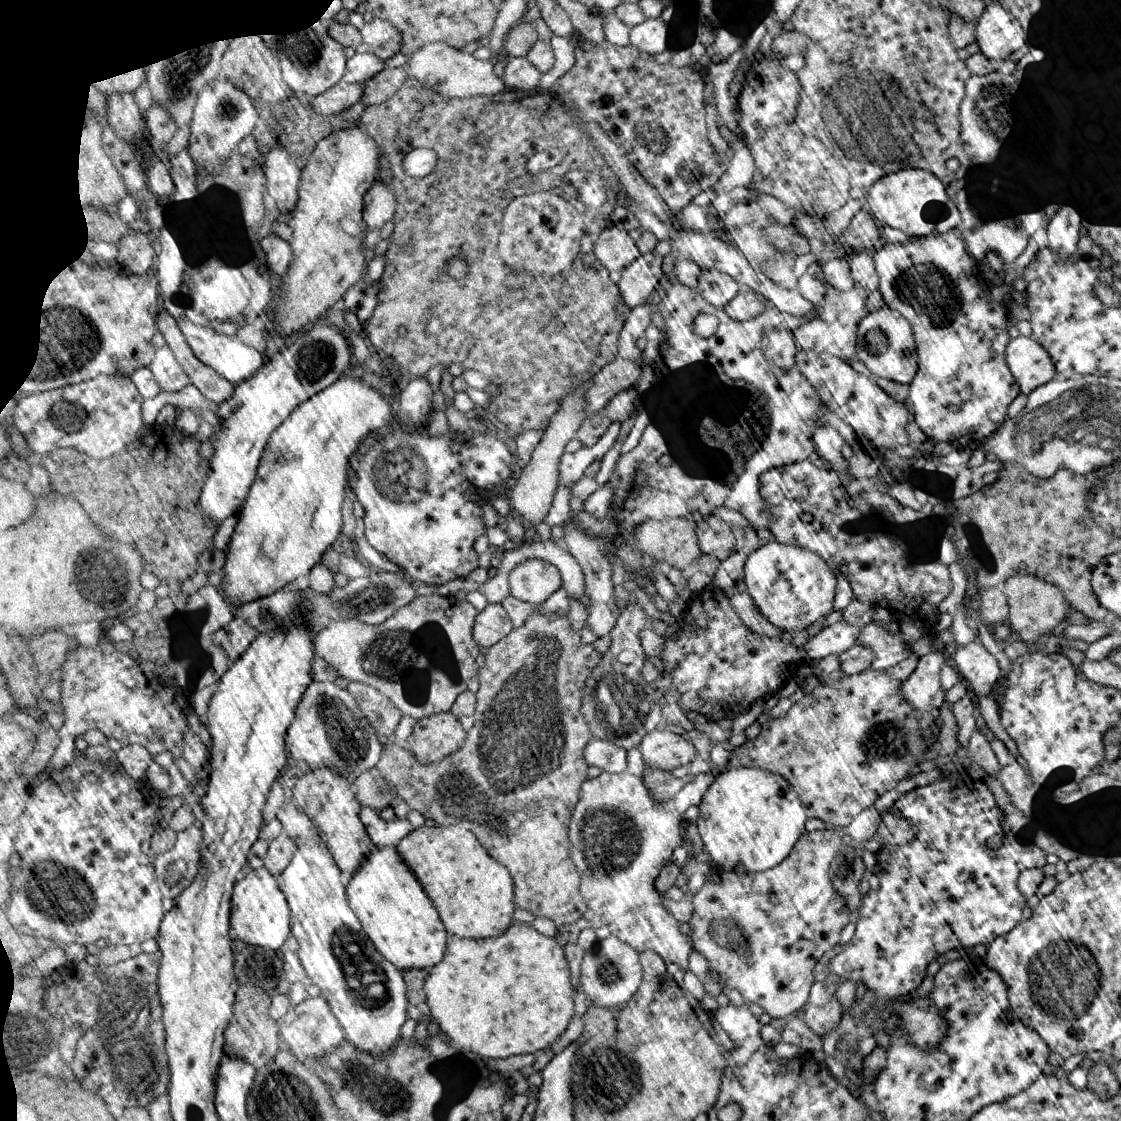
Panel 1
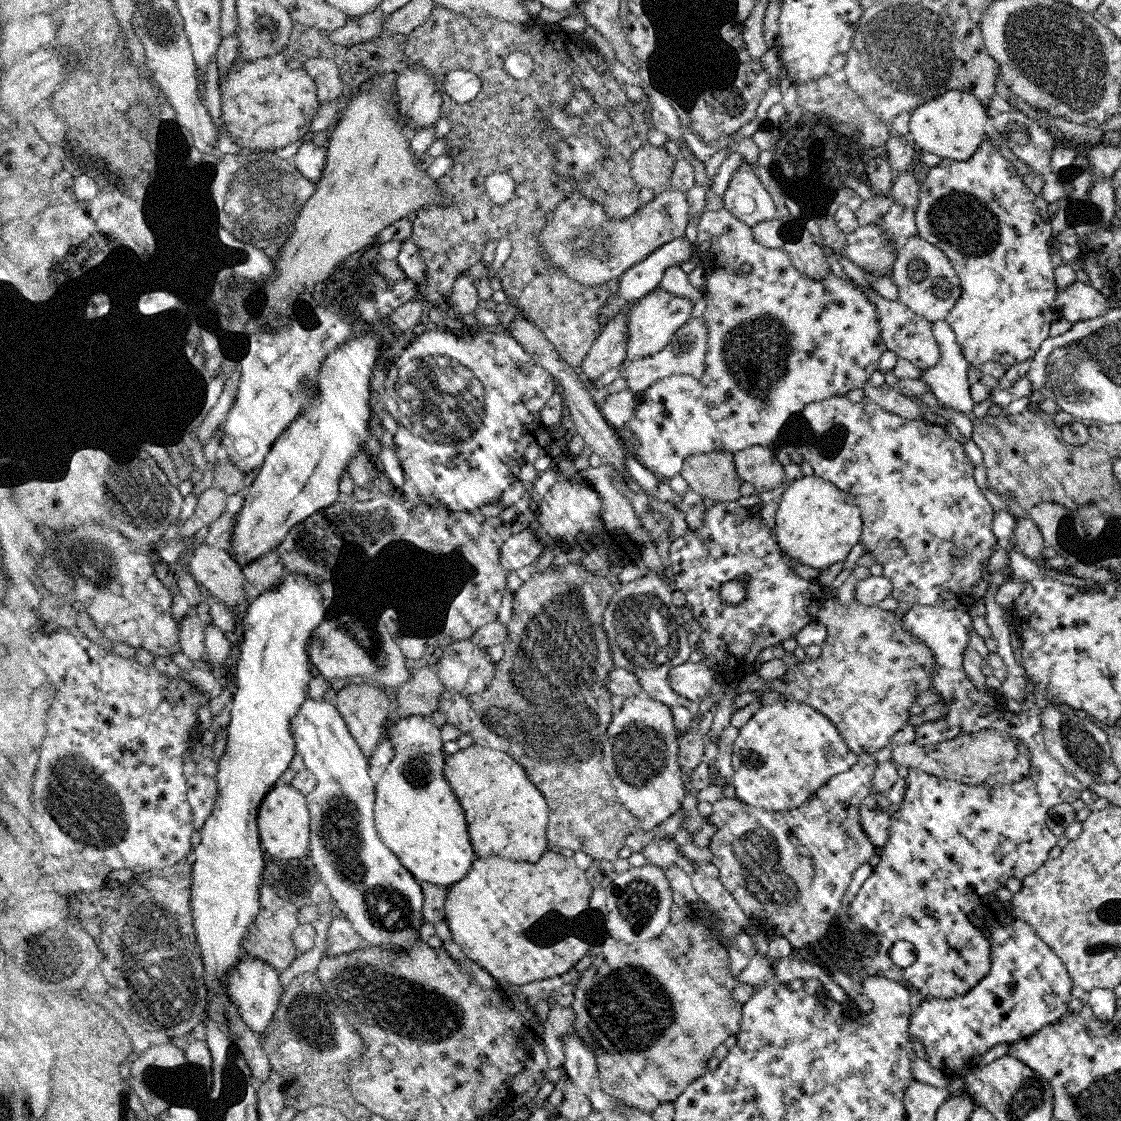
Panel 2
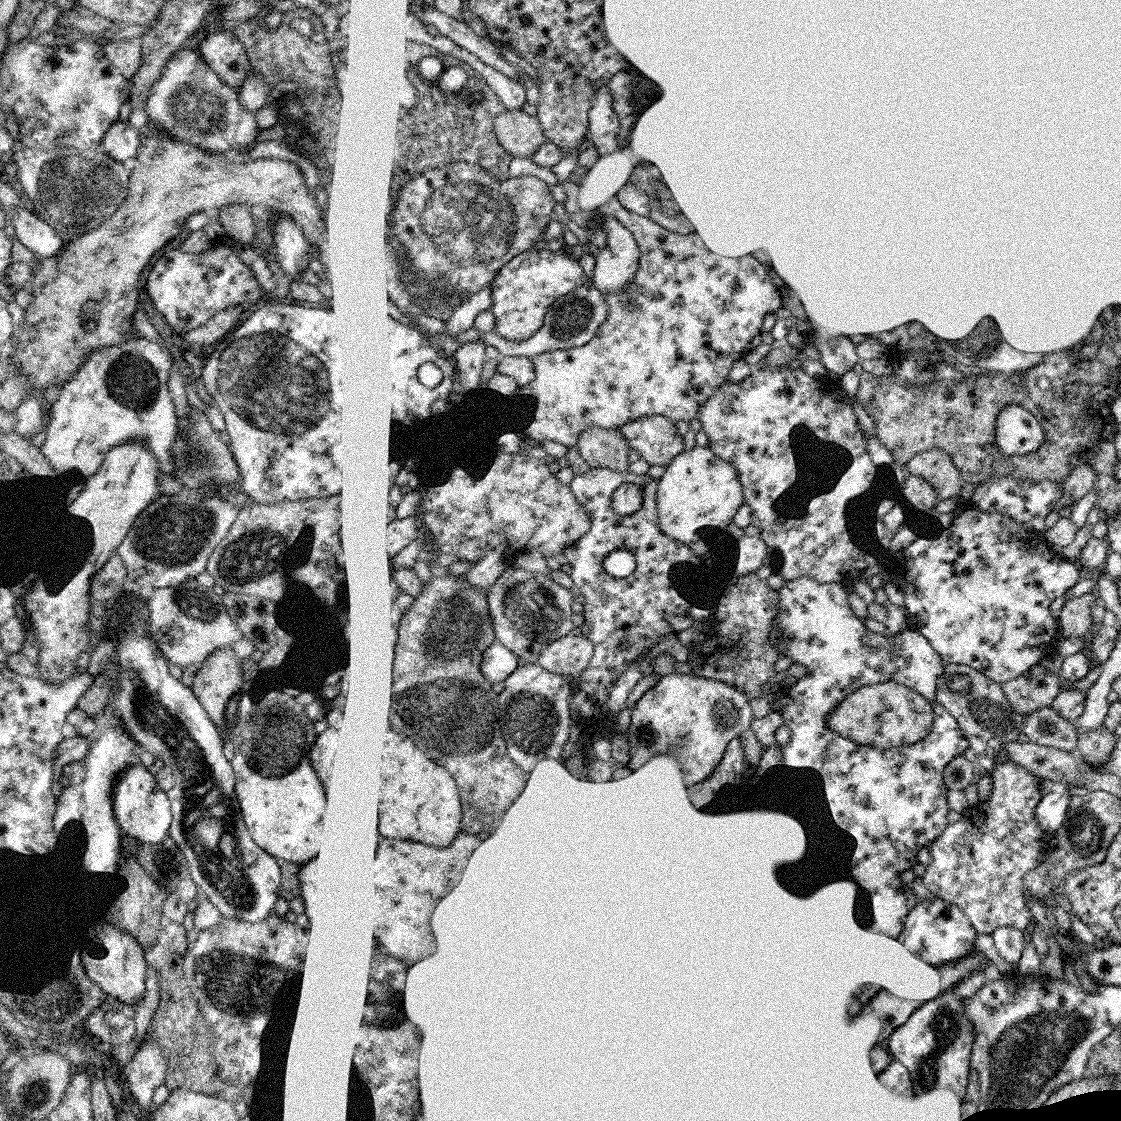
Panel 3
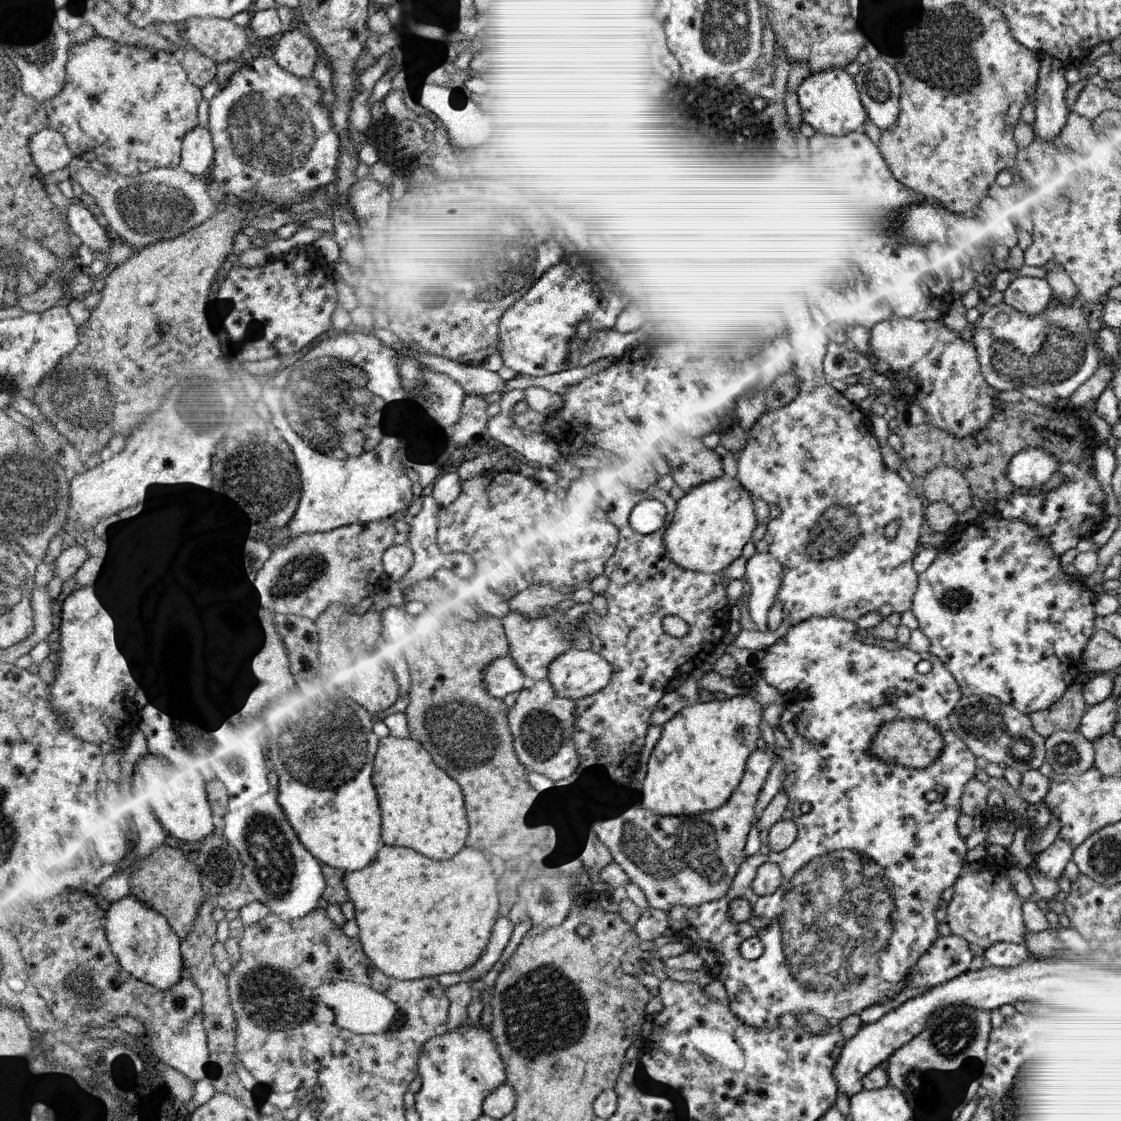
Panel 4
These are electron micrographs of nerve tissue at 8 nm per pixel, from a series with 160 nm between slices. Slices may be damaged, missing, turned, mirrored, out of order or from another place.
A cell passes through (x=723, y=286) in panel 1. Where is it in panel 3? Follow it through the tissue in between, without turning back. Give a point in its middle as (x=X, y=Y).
(x=605, y=123)

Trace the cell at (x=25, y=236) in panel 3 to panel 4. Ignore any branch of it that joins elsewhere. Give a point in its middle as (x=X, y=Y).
(x=84, y=223)

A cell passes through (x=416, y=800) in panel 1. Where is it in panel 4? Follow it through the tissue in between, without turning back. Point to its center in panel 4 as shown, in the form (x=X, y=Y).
(x=467, y=731)

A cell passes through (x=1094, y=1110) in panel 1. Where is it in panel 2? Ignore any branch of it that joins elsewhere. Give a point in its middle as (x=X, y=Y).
(x=1112, y=1082)

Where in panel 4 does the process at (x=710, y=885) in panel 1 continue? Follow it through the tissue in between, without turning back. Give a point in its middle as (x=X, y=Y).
(x=687, y=861)

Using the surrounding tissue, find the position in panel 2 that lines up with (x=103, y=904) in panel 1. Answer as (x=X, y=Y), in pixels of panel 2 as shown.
(x=130, y=822)

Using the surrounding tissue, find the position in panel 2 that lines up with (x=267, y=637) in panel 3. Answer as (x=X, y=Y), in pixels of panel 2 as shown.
(x=415, y=651)

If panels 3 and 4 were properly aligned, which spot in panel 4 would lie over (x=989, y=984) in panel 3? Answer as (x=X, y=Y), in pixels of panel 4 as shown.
(x=999, y=1011)

